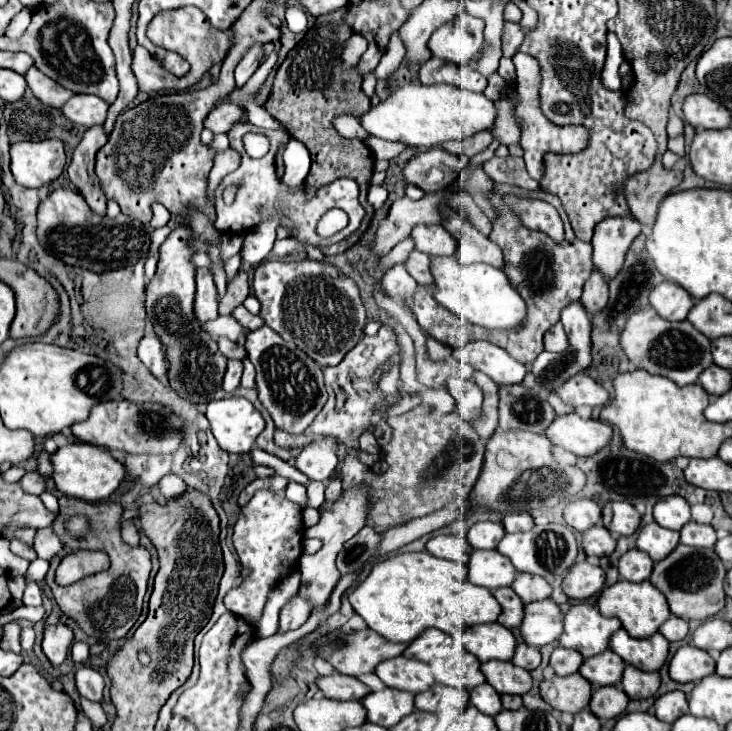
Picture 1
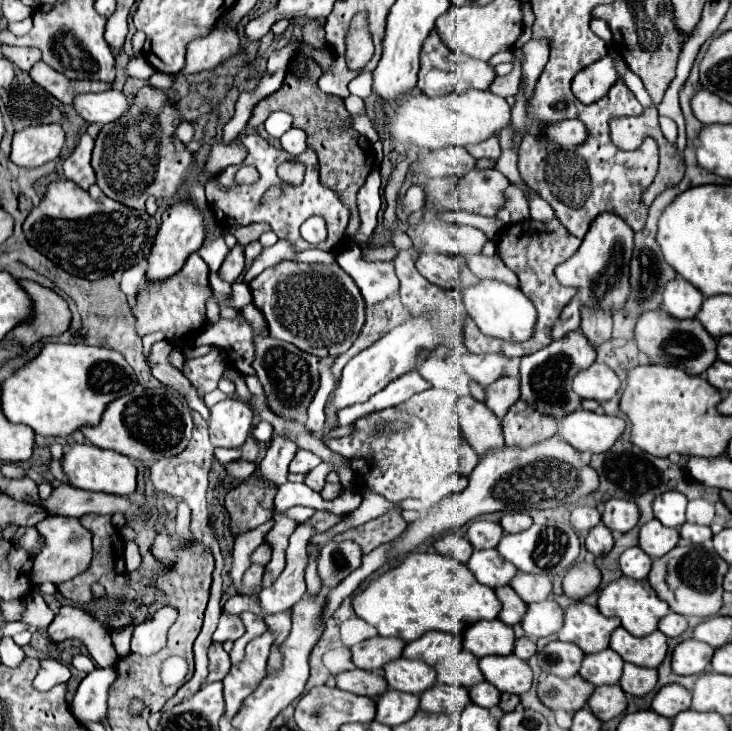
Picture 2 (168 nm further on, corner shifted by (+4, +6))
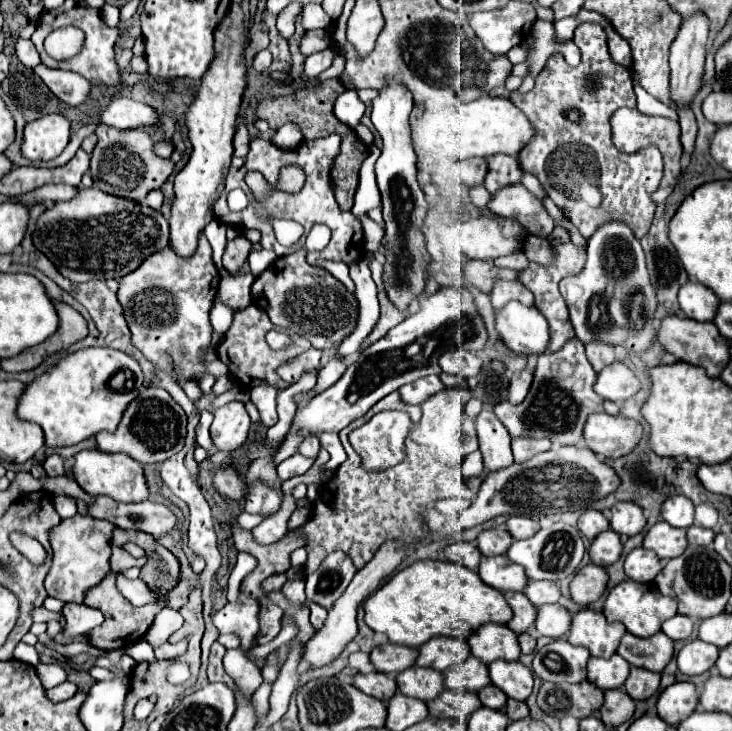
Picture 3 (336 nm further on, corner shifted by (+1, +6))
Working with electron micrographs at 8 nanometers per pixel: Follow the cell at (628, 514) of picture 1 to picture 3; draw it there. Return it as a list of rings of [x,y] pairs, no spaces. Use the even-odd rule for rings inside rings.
[[[617,502],[611,508],[611,528],[617,534],[633,536],[633,534],[639,534],[643,530],[643,526],[645,526],[645,516],[637,504]]]

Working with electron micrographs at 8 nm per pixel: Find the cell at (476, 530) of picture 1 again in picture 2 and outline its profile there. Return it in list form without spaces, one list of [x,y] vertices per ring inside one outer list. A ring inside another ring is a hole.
[[[476,520],[468,528],[468,540],[476,550],[486,550],[486,548],[496,548],[500,538],[504,536],[504,530],[500,524],[486,522],[486,520]]]

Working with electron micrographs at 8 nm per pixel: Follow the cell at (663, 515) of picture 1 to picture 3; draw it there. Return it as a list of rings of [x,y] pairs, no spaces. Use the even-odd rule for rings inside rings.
[[[671,496],[661,506],[661,518],[679,528],[689,528],[693,524],[693,502],[685,496]]]

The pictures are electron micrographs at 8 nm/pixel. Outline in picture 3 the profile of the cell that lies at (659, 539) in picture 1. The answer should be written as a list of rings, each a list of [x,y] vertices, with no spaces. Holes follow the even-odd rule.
[[[665,520],[653,524],[649,528],[649,532],[645,534],[643,540],[643,548],[653,550],[659,558],[675,558],[681,556],[683,550],[687,548],[687,538],[685,538],[685,530],[683,528],[675,528],[671,524],[667,524]]]

